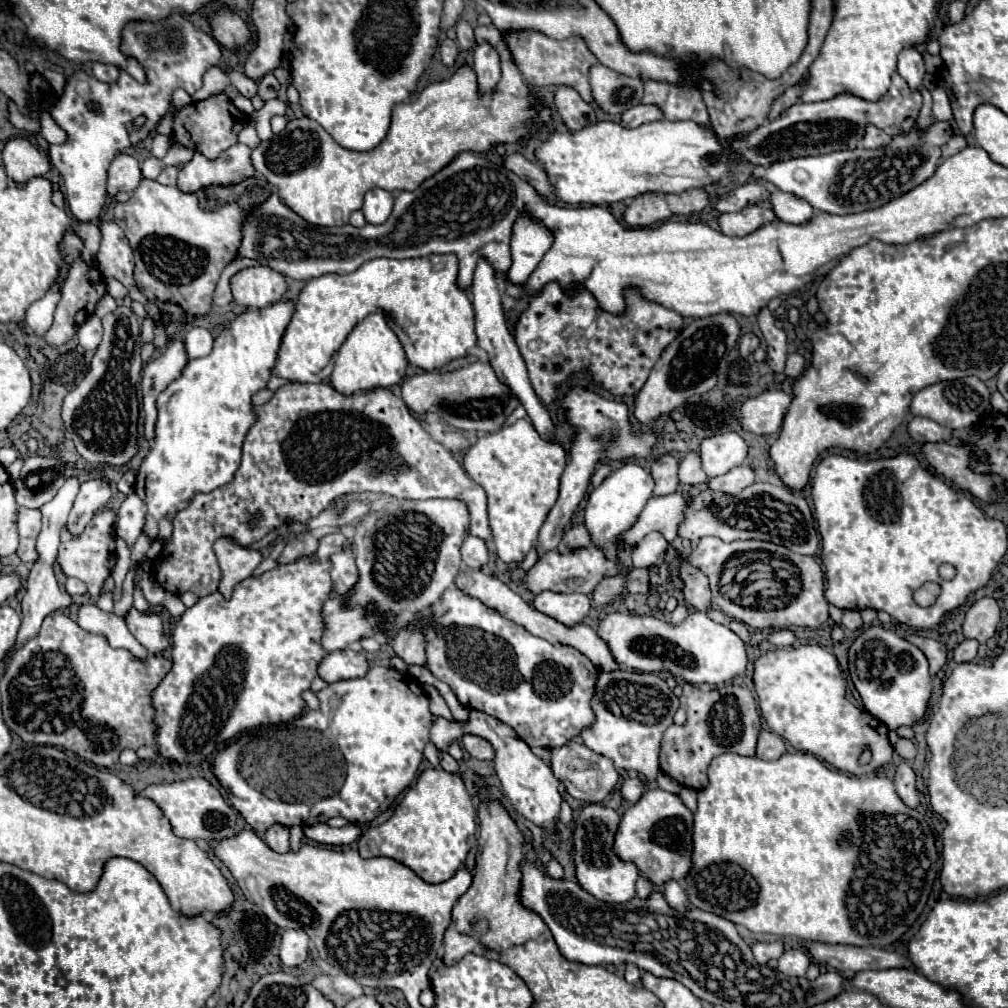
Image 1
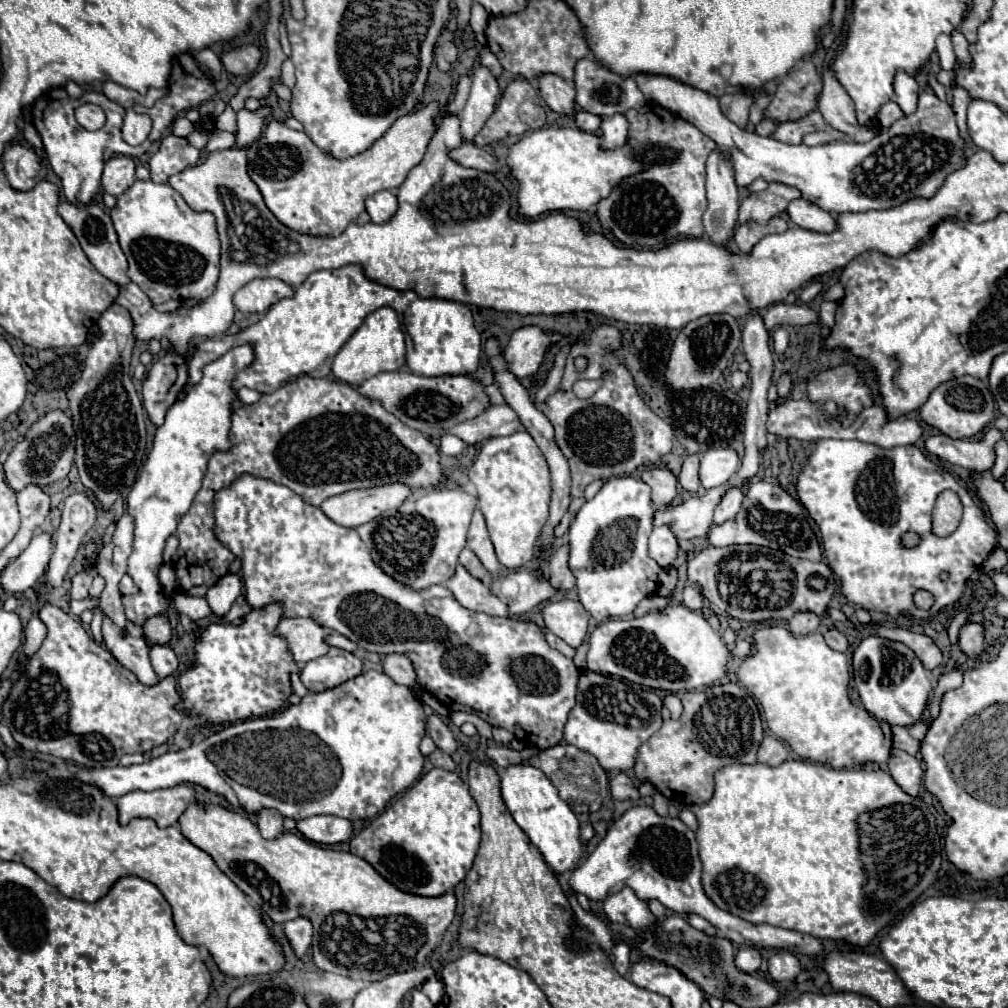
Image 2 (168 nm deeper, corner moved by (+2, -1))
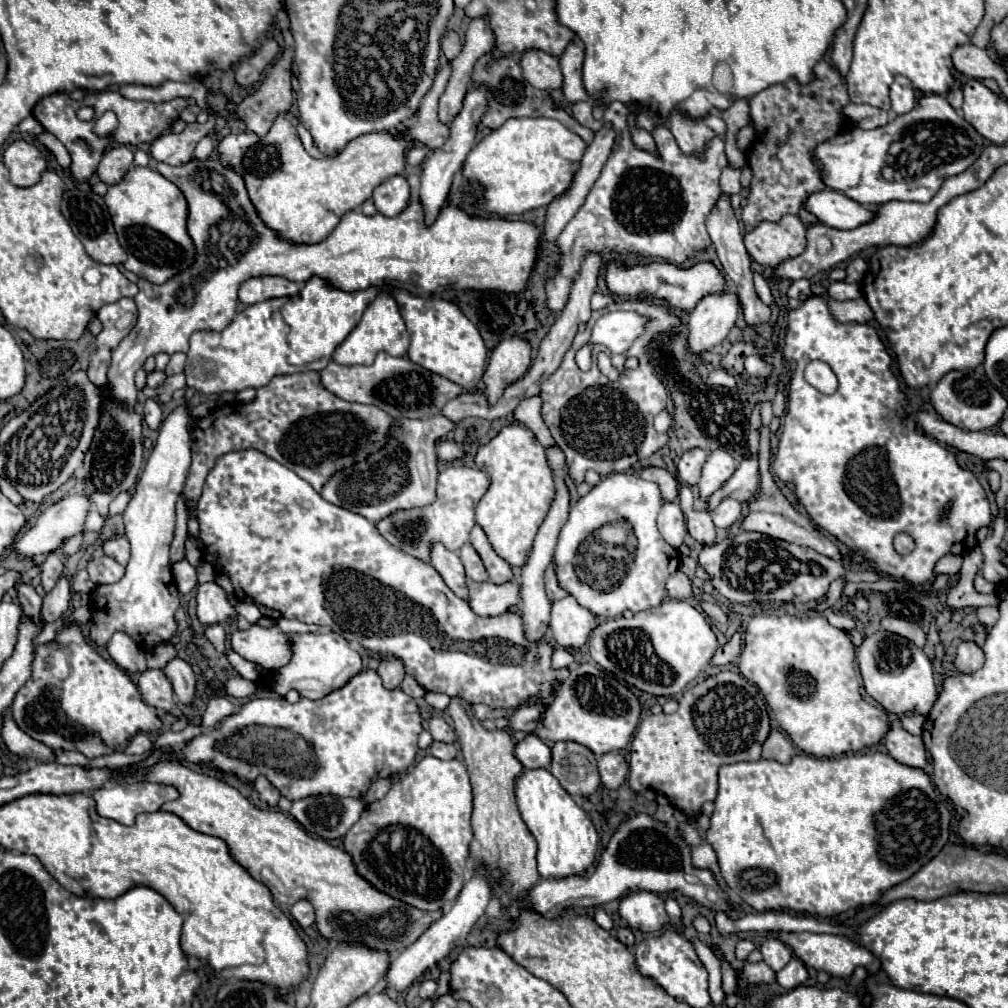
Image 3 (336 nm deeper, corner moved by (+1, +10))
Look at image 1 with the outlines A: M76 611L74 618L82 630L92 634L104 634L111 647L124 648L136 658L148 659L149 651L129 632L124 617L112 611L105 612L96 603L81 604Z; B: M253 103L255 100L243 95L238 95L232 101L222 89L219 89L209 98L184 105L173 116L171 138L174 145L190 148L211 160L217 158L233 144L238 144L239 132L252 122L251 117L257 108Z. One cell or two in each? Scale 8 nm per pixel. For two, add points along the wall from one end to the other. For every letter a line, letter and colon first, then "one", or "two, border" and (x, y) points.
A: one
B: two, border (231, 101), (241, 110), (250, 118)

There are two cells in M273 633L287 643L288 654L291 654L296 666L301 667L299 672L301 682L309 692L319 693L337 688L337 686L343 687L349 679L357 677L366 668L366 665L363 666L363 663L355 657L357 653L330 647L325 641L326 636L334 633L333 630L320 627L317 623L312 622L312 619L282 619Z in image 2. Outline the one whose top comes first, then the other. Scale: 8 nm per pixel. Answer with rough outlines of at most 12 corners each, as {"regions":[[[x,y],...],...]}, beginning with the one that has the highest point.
{"regions":[[[308,618],[282,619],[274,635],[296,666],[327,653],[334,633]],[[331,646],[300,668],[313,693],[343,687],[366,668],[355,652]]]}

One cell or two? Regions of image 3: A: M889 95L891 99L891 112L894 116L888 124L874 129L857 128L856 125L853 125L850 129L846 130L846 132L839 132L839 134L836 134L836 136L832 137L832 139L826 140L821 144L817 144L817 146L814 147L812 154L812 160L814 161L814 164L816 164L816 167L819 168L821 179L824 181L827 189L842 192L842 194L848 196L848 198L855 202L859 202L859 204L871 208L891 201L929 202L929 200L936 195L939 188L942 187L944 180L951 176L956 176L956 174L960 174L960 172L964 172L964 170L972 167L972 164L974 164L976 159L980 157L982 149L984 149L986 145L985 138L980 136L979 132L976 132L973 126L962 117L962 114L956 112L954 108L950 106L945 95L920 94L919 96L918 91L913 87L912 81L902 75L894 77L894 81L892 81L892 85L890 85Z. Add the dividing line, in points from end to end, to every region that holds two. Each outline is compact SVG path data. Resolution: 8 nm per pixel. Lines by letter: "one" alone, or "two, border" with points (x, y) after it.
A: two, border (918, 95), (915, 103), (908, 111), (894, 115)

